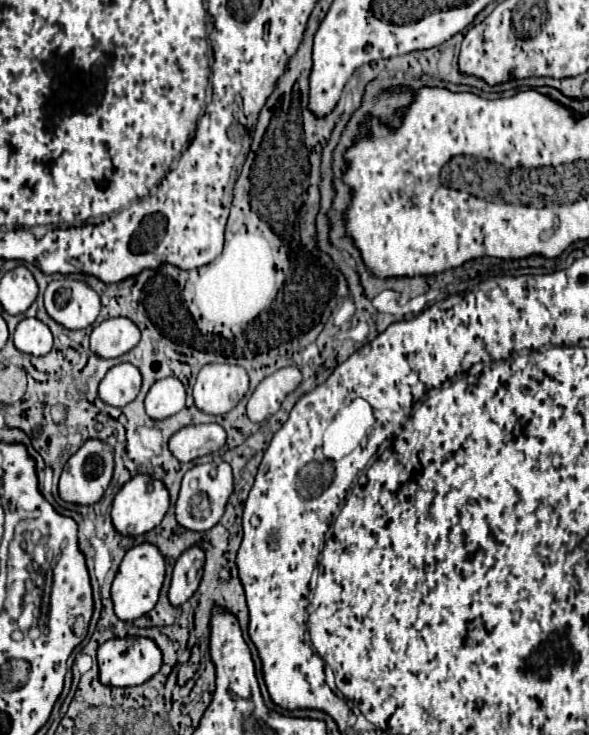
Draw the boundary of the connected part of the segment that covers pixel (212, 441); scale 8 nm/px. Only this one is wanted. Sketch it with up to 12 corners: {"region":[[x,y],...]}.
{"region":[[220,424],[180,428],[168,442],[180,462],[212,454],[226,442]]}

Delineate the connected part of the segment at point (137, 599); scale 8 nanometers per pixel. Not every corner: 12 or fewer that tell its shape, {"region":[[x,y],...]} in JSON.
{"region":[[154,544],[130,548],[112,584],[120,620],[150,612],[166,562]]}

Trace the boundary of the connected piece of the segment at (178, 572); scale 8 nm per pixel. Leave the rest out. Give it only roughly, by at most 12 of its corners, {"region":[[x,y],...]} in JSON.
{"region":[[192,546],[174,564],[168,598],[184,604],[198,588],[204,550]]}

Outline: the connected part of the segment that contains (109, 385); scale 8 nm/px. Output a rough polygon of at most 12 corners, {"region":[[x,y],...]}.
{"region":[[130,362],[112,366],[98,394],[110,406],[138,396],[140,370]]}

